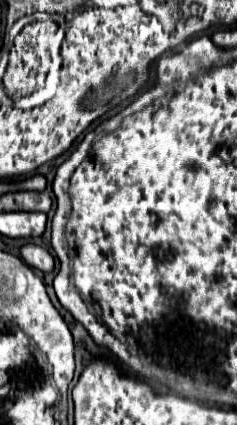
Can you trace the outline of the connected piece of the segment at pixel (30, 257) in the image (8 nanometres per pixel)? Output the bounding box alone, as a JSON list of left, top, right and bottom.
[22,244,54,272]

